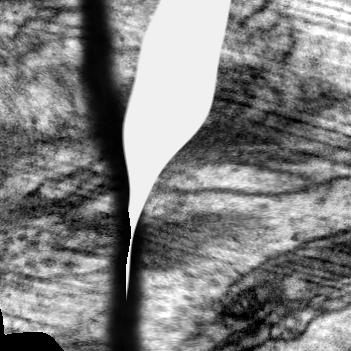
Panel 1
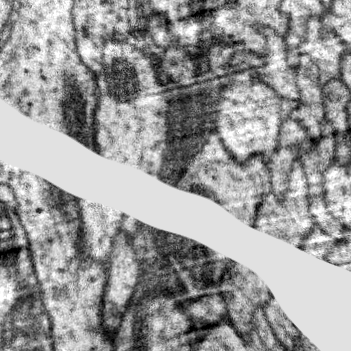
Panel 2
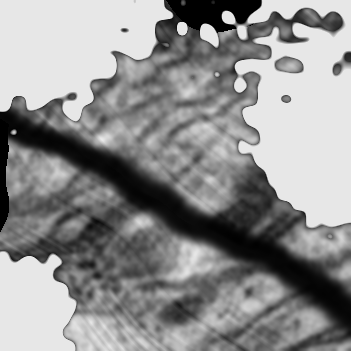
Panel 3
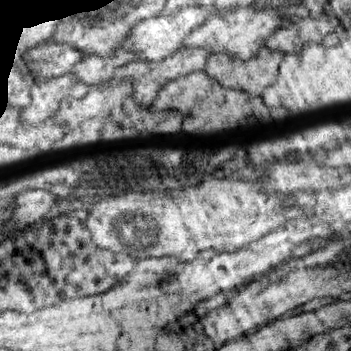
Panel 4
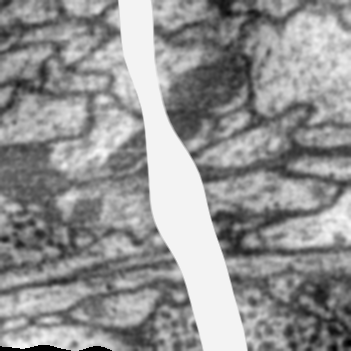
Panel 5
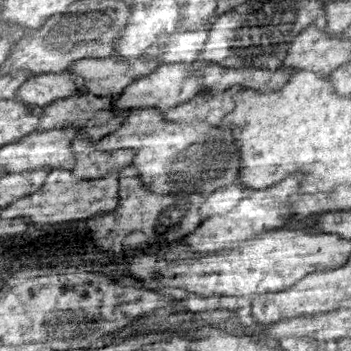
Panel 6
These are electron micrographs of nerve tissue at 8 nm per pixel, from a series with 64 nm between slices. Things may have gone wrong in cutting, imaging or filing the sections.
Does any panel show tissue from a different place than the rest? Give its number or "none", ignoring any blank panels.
none

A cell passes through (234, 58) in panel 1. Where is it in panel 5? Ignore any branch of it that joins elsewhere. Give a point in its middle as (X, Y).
(206, 79)

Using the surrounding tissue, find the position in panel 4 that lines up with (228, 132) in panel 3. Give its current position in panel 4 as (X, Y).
(217, 87)

